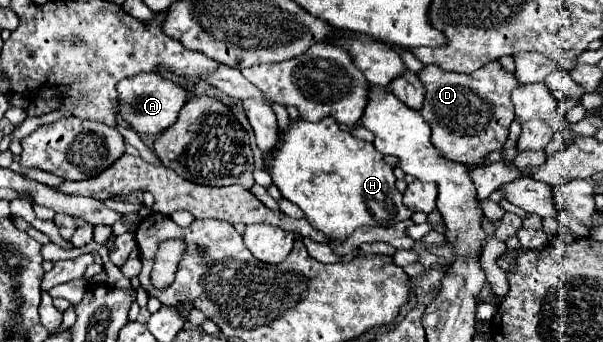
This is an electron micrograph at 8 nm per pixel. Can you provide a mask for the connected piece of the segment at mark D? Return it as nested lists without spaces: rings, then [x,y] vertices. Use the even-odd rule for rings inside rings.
[[[491,61],[473,73],[451,73],[437,65],[425,65],[419,73],[425,87],[425,103],[421,115],[431,127],[431,143],[449,161],[457,163],[481,163],[491,151],[503,149],[509,127],[515,119],[511,91],[521,83],[515,73],[501,67],[499,61]]]

